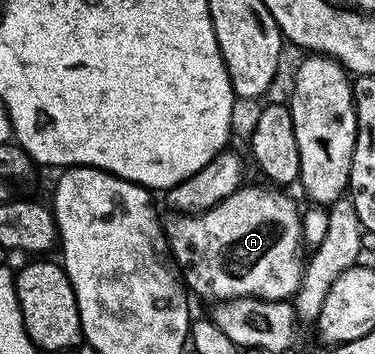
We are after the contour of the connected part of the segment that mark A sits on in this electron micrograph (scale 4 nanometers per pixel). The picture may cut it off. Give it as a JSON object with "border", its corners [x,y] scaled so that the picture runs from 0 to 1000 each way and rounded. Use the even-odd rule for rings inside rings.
{"border":[[[643,523],[603,568],[571,579],[555,596],[539,599],[536,607],[472,607],[456,610],[459,621],[435,633],[437,658],[448,667],[448,706],[475,757],[491,808],[515,836],[536,833],[544,845],[571,845],[568,850],[595,850],[629,842],[683,842],[707,847],[776,847],[800,811],[800,788],[811,774],[813,734],[789,732],[800,720],[800,698],[811,686],[811,638],[800,633],[805,605],[803,588],[789,588],[789,573],[768,551],[744,551],[736,540],[712,540],[704,528],[661,528]]]}

